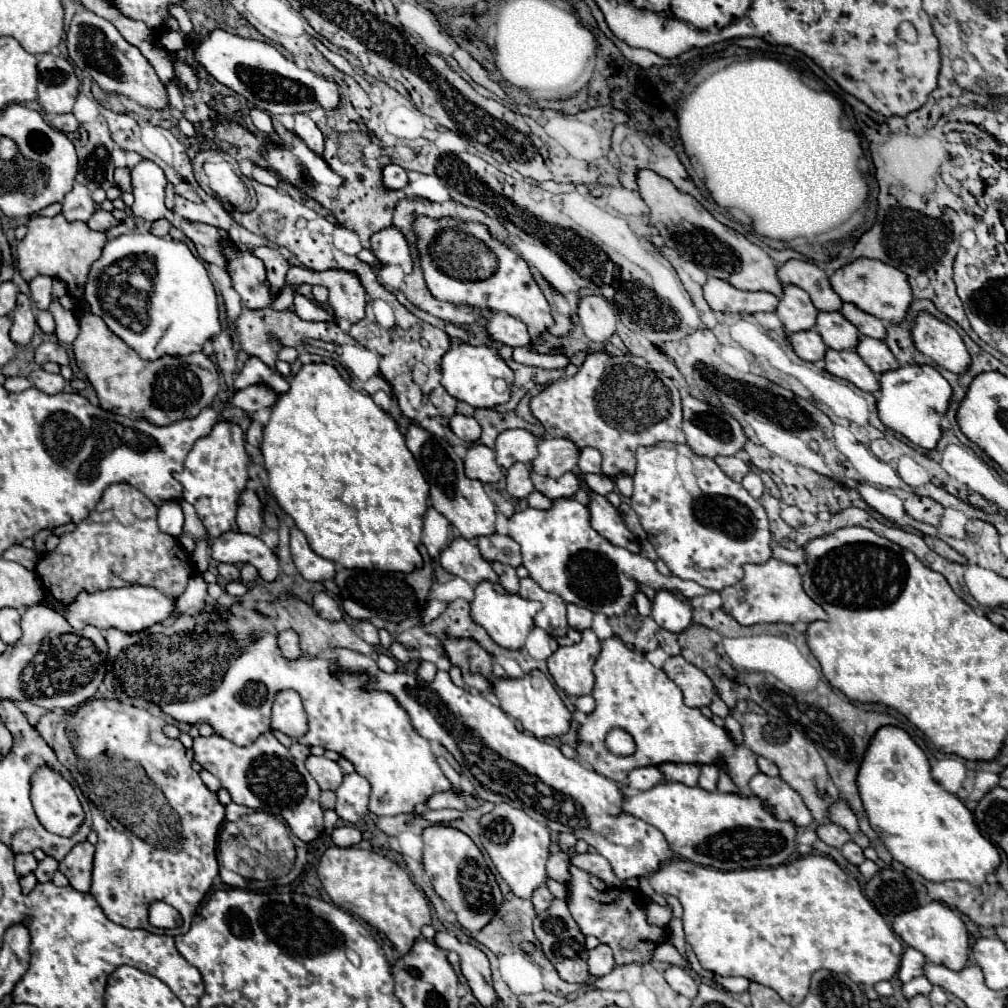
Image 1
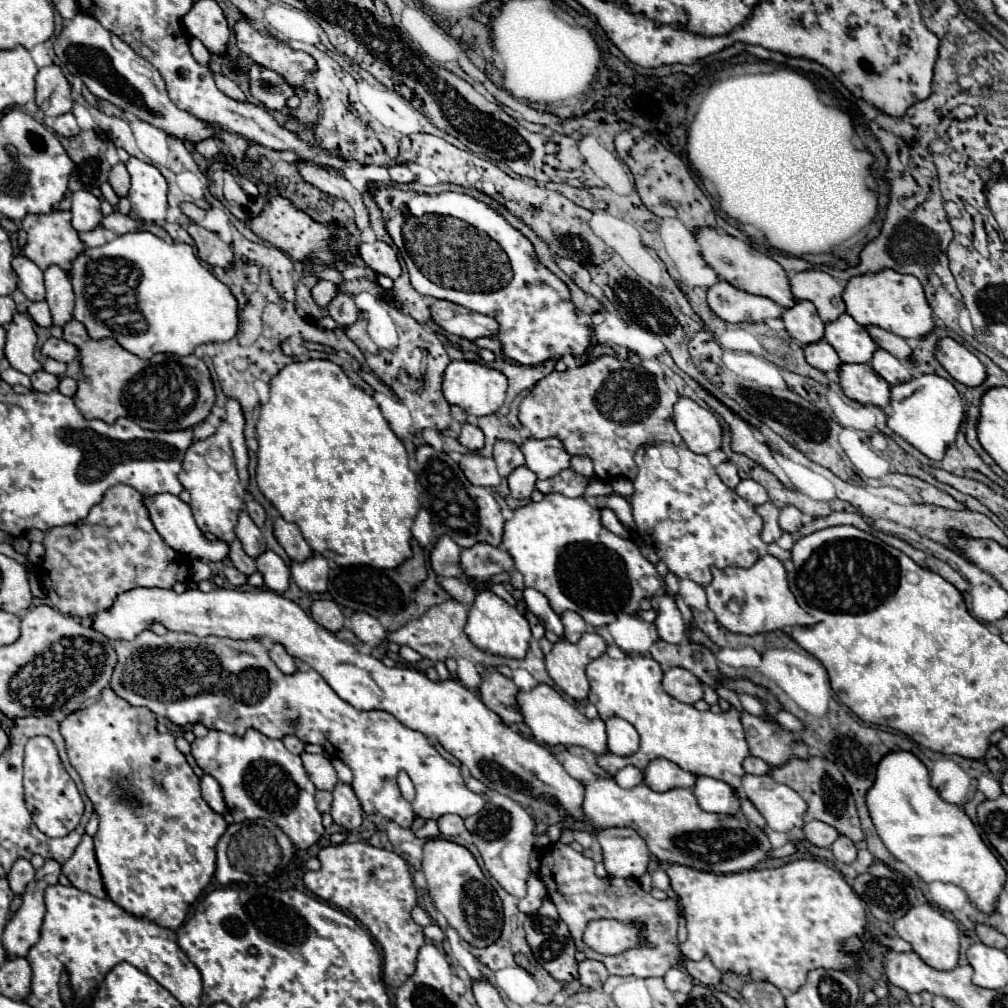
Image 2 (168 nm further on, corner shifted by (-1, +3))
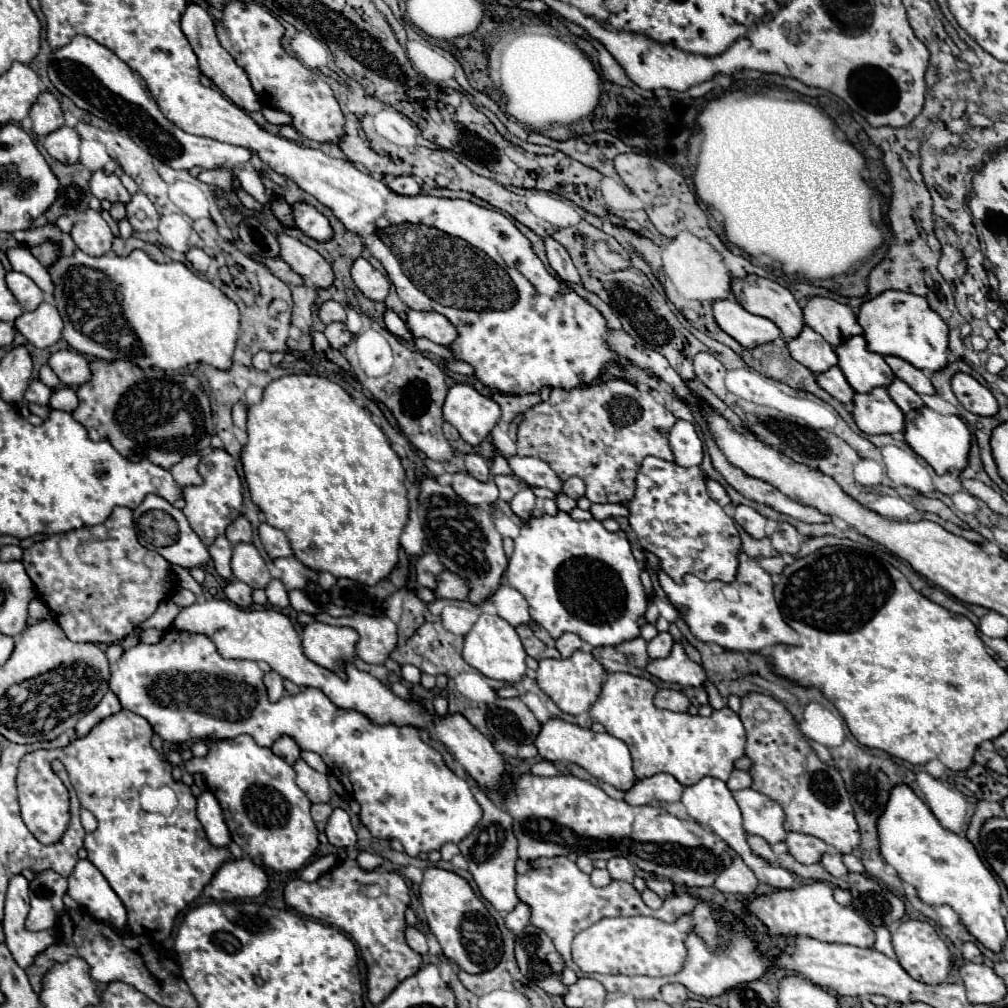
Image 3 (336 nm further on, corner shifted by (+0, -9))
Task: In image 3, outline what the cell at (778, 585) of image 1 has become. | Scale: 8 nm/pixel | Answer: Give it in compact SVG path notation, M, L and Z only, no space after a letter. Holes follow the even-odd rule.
M645 552L645 562L649 564L651 570L657 572L659 584L665 590L669 602L681 612L685 624L689 626L691 634L697 640L707 644L717 644L725 650L735 650L735 652L761 652L763 648L775 644L801 646L801 636L793 628L789 628L781 618L779 606L773 598L771 576L759 566L755 558L749 558L745 552L739 554L739 568L733 584L724 584L723 592L719 582L703 582L695 576L685 576L681 584L675 584L661 570L661 562L655 554ZM723 594L730 600L727 600ZM731 600L739 602L731 602Z

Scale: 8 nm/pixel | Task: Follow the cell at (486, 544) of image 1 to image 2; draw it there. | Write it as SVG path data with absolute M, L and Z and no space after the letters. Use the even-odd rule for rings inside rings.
M478 542L478 546L462 550L460 564L466 570L466 576L478 580L514 570L514 560L510 558L510 552L498 546L486 546L486 542Z

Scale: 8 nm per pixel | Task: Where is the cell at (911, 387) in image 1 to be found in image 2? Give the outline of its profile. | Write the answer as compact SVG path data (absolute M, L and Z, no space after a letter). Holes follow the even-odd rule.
M920 374L918 378L890 388L890 408L886 420L888 426L932 460L942 460L946 446L950 446L956 438L962 416L964 404L958 390L950 380L938 374Z

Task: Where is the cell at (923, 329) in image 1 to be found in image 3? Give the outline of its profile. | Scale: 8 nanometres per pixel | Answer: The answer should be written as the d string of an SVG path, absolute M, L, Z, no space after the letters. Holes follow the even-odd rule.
M955 374L953 376L953 392L957 396L957 400L961 402L961 406L977 416L995 416L999 412L997 400L991 394L991 390L983 384L979 384L975 378L971 378L969 374Z

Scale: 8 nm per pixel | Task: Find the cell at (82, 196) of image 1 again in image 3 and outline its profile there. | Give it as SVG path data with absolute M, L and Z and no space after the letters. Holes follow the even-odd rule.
M85 210L77 216L75 226L71 230L71 238L75 246L89 256L101 256L111 252L111 228L95 210Z

